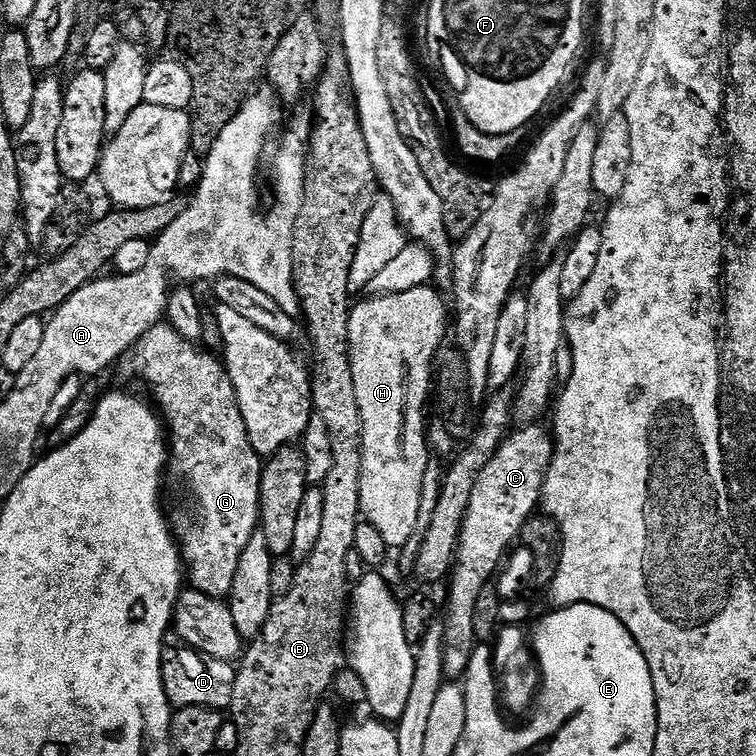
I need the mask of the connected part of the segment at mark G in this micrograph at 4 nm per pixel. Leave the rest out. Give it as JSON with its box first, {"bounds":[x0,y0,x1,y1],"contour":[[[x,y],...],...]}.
{"bounds":[126,322,262,600],"contour":[[[161,322],[153,326],[133,346],[126,357],[126,363],[128,363],[129,374],[137,376],[152,391],[153,397],[151,396],[151,399],[154,401],[166,429],[168,463],[162,481],[162,496],[166,501],[168,527],[172,529],[172,537],[176,539],[176,546],[180,549],[180,558],[183,567],[186,569],[187,583],[198,589],[202,594],[213,596],[216,600],[224,600],[230,594],[234,584],[234,573],[238,570],[238,558],[242,556],[242,550],[246,548],[246,542],[258,530],[260,521],[260,469],[262,467],[262,457],[256,453],[254,446],[250,446],[250,438],[246,434],[246,422],[242,422],[242,410],[238,406],[234,382],[230,382],[230,374],[227,368],[213,353],[205,350],[199,343],[182,338],[182,334],[178,334],[178,330],[174,330],[167,322]]]}

